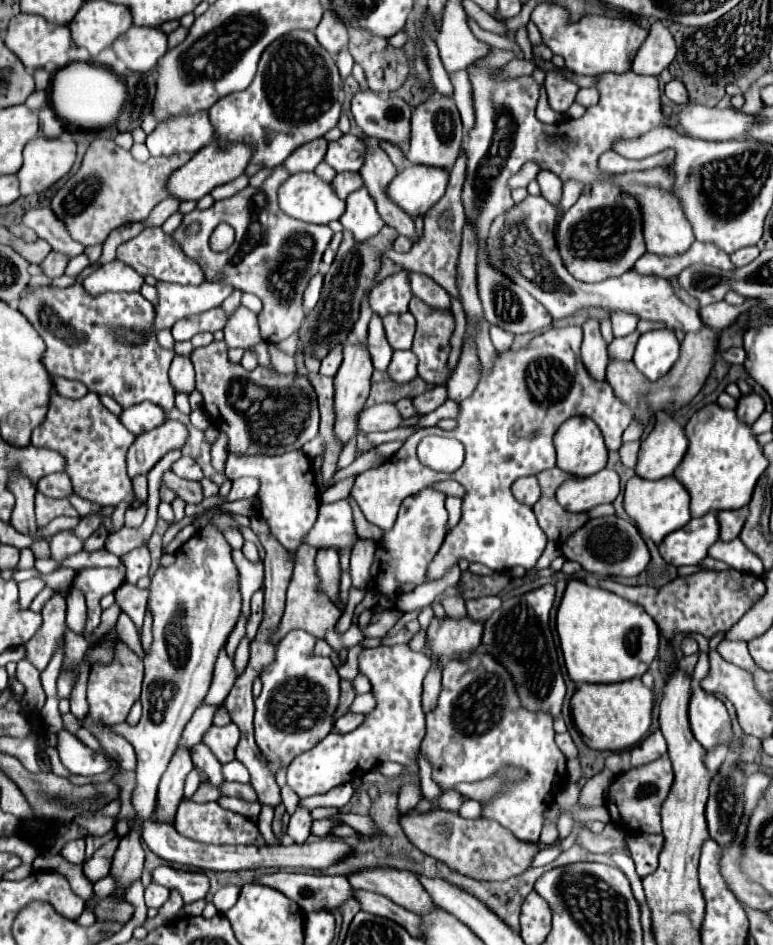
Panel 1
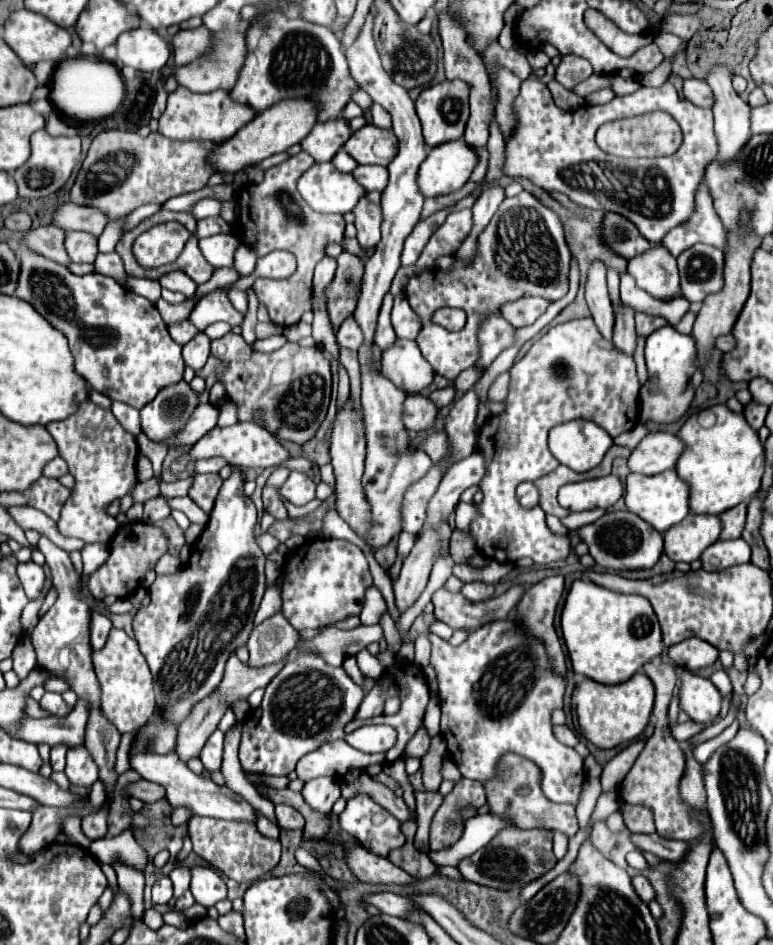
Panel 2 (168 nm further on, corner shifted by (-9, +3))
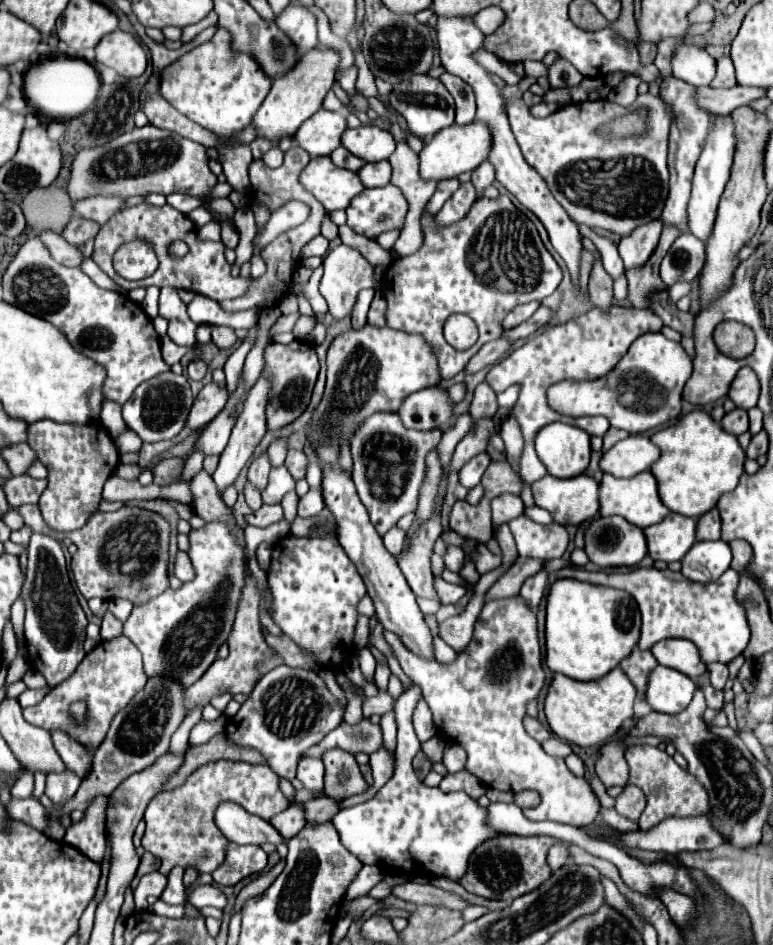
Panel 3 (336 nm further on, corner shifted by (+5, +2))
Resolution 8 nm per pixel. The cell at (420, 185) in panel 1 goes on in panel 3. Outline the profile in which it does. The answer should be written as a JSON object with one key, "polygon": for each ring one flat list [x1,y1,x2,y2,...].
{"polygon":[[474,120,472,124,466,124,464,128,444,128,444,132,438,132,430,140,426,140,422,152,420,152,420,178,422,180,450,180,460,176,462,172,472,172,476,166,480,166,488,158,488,128]]}

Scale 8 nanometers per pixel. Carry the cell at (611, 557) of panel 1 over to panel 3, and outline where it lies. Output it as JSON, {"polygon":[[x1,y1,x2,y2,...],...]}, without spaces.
{"polygon":[[598,516,594,518,586,530,584,530,584,550,590,558,590,562,594,562,600,568,606,566,636,566,646,554,646,536,642,532,642,528,630,524,626,518,622,516]]}

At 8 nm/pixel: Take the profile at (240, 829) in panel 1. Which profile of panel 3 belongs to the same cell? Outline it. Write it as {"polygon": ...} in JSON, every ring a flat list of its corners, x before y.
{"polygon":[[228,842,224,862,212,872,212,878,220,886,234,886,250,874,258,874,266,868,268,856,258,846,240,846,236,842]]}

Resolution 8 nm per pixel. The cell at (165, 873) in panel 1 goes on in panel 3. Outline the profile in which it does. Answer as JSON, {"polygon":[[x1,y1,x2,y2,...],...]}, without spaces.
{"polygon":[[198,884,198,886,192,886,192,890,188,894,188,904,196,906,196,908,216,906,222,910,226,906,226,896,222,894,220,888,212,886,212,884]]}

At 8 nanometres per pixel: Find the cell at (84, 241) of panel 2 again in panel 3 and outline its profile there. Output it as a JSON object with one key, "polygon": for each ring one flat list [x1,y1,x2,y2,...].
{"polygon":[[74,216,68,226,64,228,62,232,62,238,74,246,74,248,80,248,82,244,86,244,88,240,92,240,96,234,98,234,100,226,98,224,92,224,90,220,80,220,78,216]]}

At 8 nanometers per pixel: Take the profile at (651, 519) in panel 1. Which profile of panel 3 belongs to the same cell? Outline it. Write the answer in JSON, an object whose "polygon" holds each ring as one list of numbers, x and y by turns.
{"polygon":[[652,472,636,474,634,478,616,478,612,474,604,474,600,482,600,514,602,516,626,516,630,524,636,524,640,528,648,528,660,520,664,520,670,510,662,504,658,496,658,482,652,476]]}

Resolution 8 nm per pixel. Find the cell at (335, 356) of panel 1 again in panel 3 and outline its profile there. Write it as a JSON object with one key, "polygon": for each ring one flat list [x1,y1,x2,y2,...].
{"polygon":[[340,244,332,252,328,252,328,256,324,258,324,276,322,276,322,282,320,282,320,292,326,298,330,314,336,320,352,316,358,292,362,288,376,288,376,284,378,284,378,280,376,280,376,274,374,274,374,266,356,248]]}

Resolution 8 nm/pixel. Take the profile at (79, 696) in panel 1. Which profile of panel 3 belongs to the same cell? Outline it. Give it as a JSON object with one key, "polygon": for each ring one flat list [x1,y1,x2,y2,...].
{"polygon":[[50,730,50,736,52,736,52,742,54,742,54,748,56,752,60,752,60,758,62,762,76,770,82,778,86,774,86,768,88,768,88,752,84,752,84,746,78,744,74,738,70,738,66,732,62,730]]}

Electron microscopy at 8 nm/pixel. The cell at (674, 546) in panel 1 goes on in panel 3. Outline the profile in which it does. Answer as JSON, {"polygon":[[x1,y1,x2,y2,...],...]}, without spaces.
{"polygon":[[670,512,662,522,644,528,644,534,648,554,654,560,676,562,682,560,696,542,696,518]]}

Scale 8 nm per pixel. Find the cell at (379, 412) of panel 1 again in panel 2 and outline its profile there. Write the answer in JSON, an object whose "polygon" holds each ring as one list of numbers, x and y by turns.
{"polygon":[[408,395,404,401,404,425,410,431,426,431,434,427,438,407,426,395]]}

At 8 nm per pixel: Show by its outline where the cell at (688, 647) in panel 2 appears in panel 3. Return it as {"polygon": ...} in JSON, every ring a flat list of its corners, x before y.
{"polygon":[[668,638,668,640,658,642,652,648,652,654,658,660,658,664,680,670,682,674,690,678,702,676,706,672,706,666,698,654,696,644,682,638]]}

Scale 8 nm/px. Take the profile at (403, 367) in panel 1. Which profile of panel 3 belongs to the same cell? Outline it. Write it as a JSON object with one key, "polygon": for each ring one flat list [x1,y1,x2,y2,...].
{"polygon":[[366,324,360,332,350,330,338,336,328,350,326,364,328,380,324,398,308,426,308,436,312,444,316,444,316,452,322,458,322,462,338,460,338,448,342,440,348,440,348,436,352,436,352,428,356,428,356,424,360,424,364,416,370,416,372,412,398,412,406,396,410,396,416,390,436,386,440,382,440,372,436,370,436,358,432,356,432,348,428,348,428,344,420,340,420,336,408,336,406,332,396,332,388,326,372,328,370,324]]}

